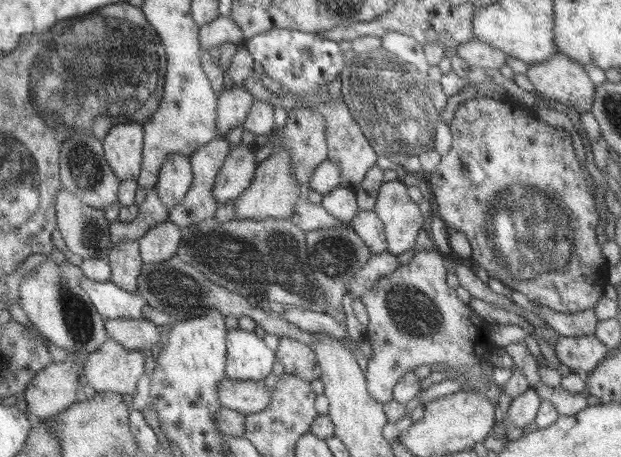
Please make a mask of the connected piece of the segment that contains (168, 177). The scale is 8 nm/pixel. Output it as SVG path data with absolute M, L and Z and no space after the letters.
M172 155L161 166L160 180L155 185L157 195L171 211L188 194L193 185L191 157Z

